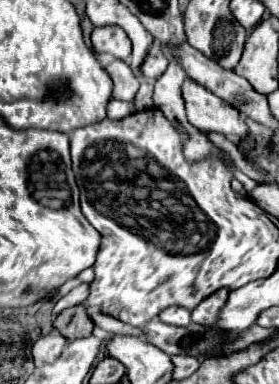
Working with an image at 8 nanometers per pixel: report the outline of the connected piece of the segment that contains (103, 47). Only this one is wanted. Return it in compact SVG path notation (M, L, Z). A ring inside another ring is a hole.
M117 26L95 28L91 34L91 42L97 54L111 54L113 58L119 58L119 60L127 60L131 54L131 40Z

